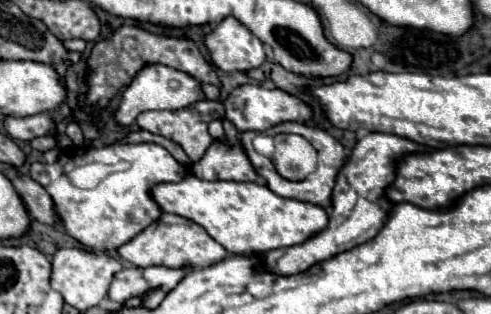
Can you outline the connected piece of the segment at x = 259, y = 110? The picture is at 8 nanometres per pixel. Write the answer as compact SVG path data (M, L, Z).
M244 84L238 86L224 102L224 110L226 110L226 118L236 126L238 132L244 130L256 130L256 132L264 132L270 126L276 126L280 122L286 120L294 120L294 122L306 122L312 118L312 110L310 106L306 106L302 100L298 100L296 96L290 96L278 88L266 90L262 86L254 86L254 84Z

